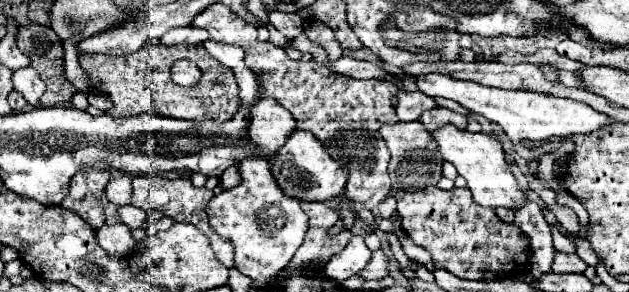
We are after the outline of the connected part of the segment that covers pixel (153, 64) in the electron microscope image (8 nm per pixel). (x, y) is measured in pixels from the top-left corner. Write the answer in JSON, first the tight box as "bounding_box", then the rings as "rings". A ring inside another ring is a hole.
{"bounding_box":[79,45,239,123],"rings":[[[143,45],[143,49],[131,53],[131,55],[91,55],[81,53],[79,57],[81,69],[89,77],[89,87],[93,91],[101,91],[109,97],[113,107],[107,111],[109,117],[133,117],[141,113],[155,111],[161,117],[171,119],[185,119],[191,123],[225,123],[237,113],[239,107],[239,87],[235,81],[235,75],[229,67],[221,65],[217,59],[213,59],[203,45]],[[175,59],[191,59],[201,69],[201,79],[195,87],[181,87],[171,81],[169,69]],[[225,69],[225,83],[215,83]]]}

